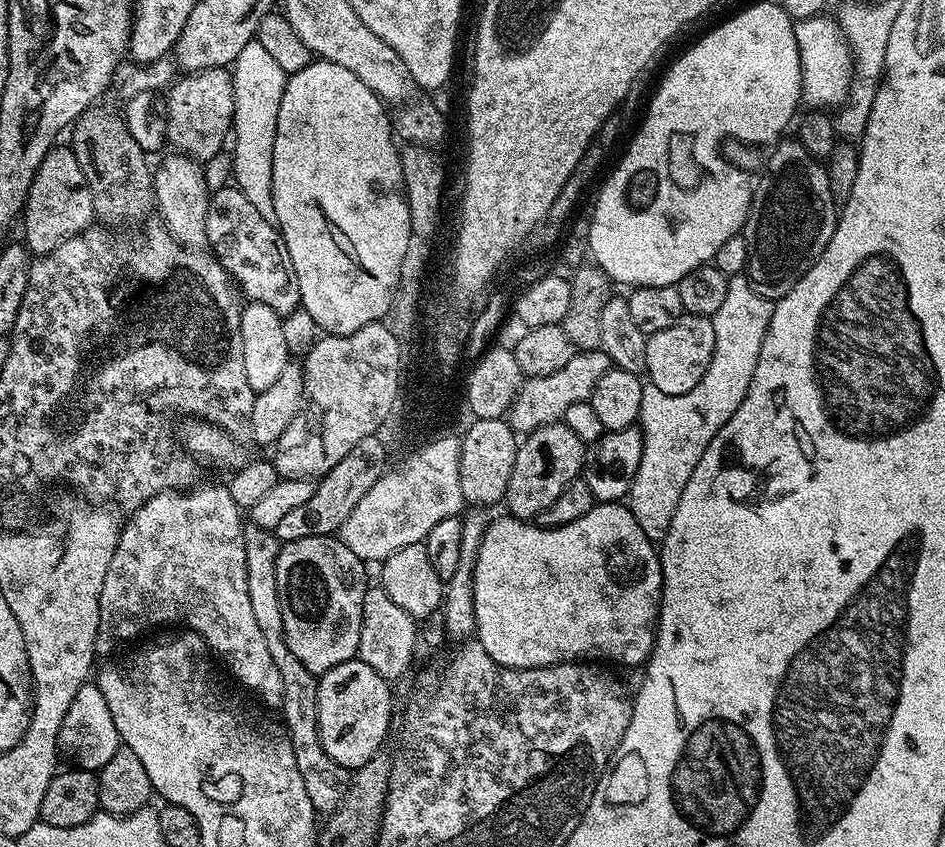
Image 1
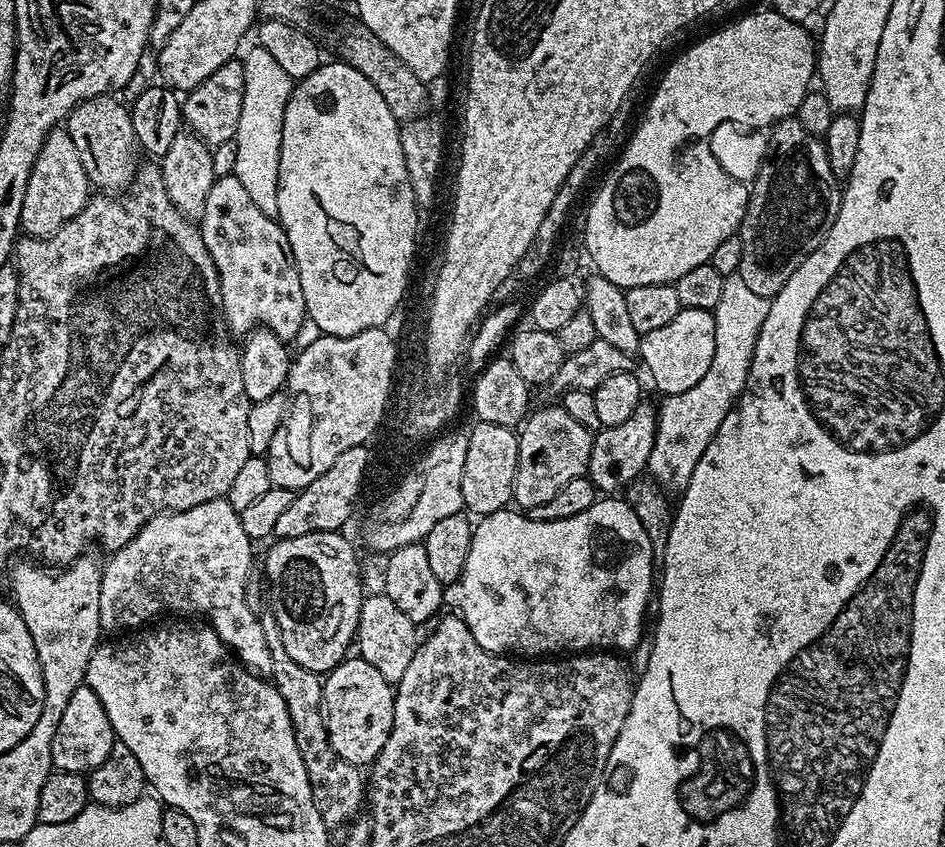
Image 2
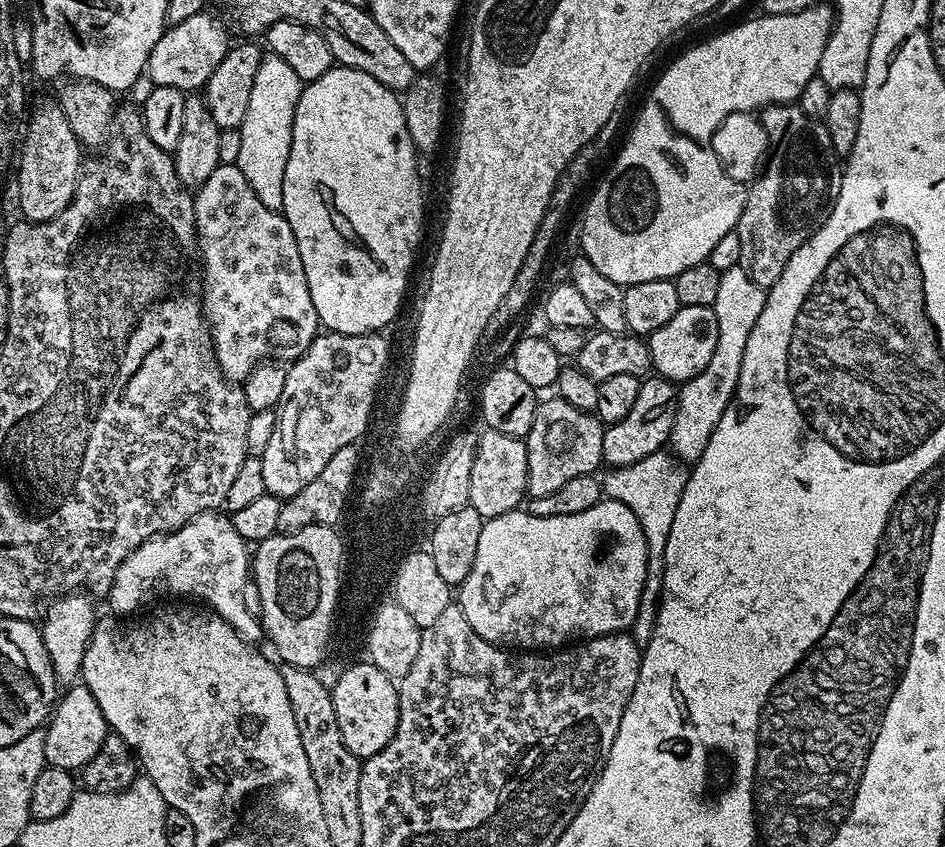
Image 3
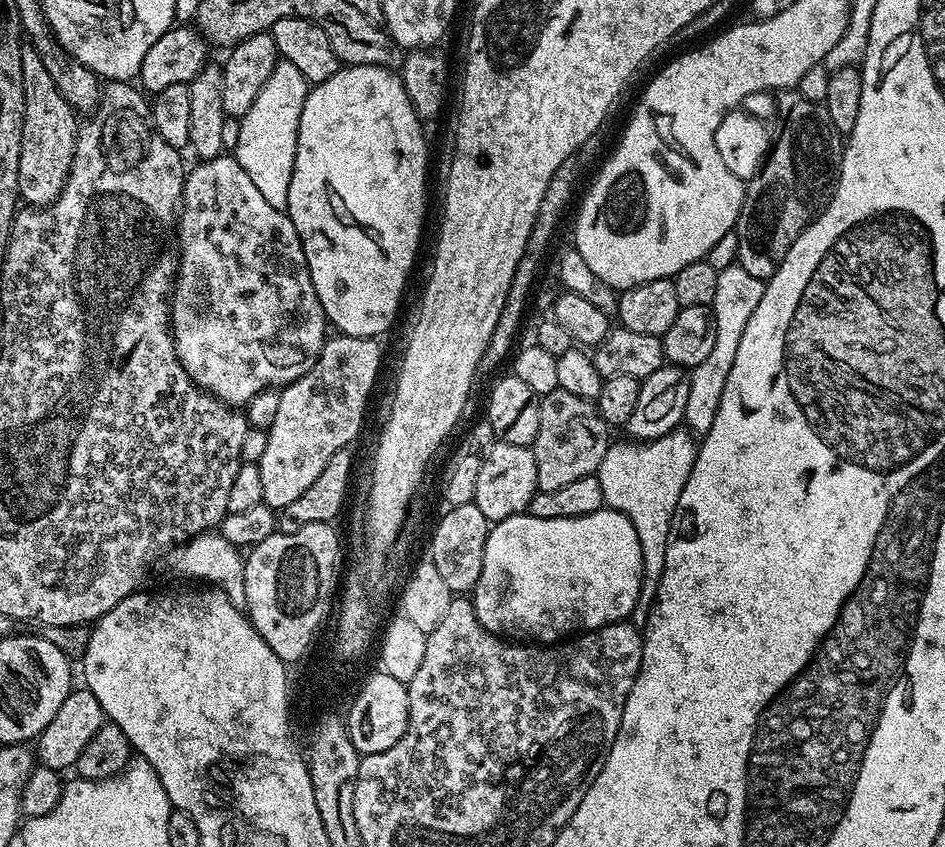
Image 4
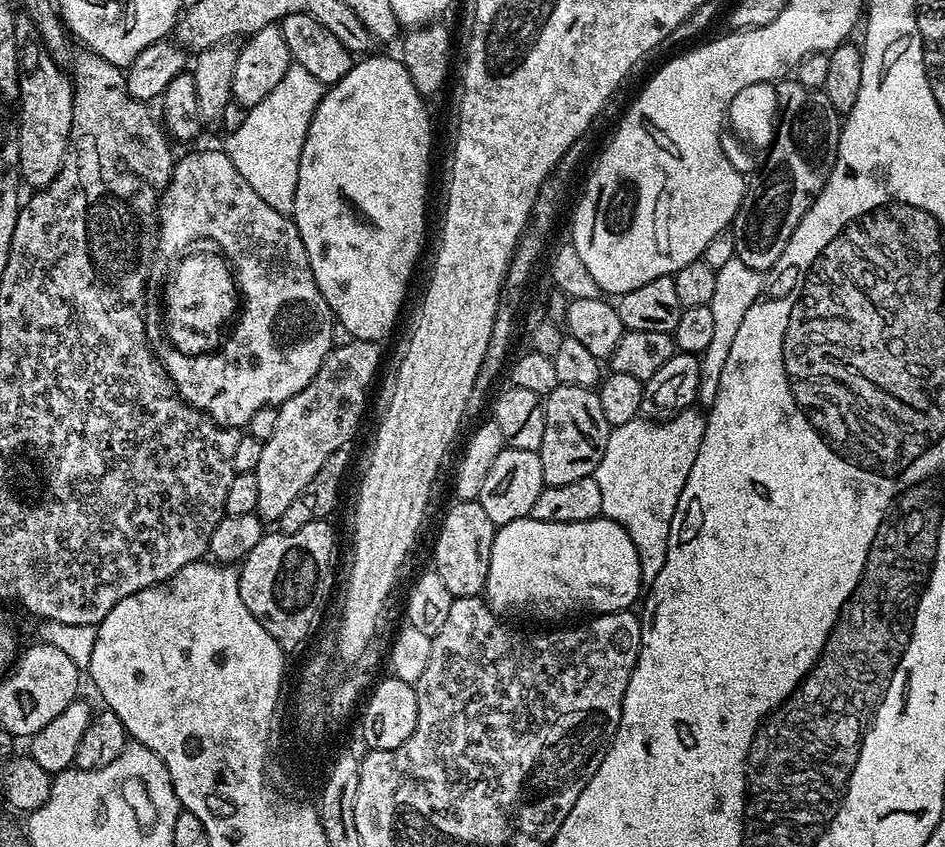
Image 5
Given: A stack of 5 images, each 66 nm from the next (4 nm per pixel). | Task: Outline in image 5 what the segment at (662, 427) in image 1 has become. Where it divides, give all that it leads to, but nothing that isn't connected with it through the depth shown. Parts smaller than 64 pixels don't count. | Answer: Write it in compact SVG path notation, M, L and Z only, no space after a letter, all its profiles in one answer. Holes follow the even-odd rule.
M732 259L726 266L716 269L714 278L714 298L708 304L710 314L714 314L714 338L710 338L710 346L700 356L700 394L699 403L710 406L714 402L714 394L718 394L718 378L722 374L722 366L726 366L726 357L730 355L730 346L738 335L738 326L742 326L742 318L746 318L746 310L754 306L754 302L764 292L765 273L746 266L746 262Z

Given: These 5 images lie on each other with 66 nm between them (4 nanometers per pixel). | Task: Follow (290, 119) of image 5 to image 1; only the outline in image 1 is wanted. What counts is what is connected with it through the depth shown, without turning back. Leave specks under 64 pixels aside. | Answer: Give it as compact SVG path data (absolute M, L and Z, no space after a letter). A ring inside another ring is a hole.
M256 39L246 42L242 54L238 54L235 64L230 68L234 82L234 114L232 115L232 130L230 133L230 148L232 144L232 176L235 187L246 194L254 210L262 214L262 218L272 220L274 217L274 134L278 130L278 106L282 106L282 94L288 81L288 76L278 66L278 62Z

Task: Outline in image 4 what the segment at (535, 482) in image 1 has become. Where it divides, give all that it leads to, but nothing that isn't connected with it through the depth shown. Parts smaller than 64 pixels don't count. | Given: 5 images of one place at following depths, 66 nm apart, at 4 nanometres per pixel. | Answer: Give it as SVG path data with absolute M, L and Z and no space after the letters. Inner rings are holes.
M561 388L541 396L538 434L530 445L534 462L538 462L537 489L542 492L559 490L578 478L596 474L610 445L608 432L610 425L604 421L593 401L578 398L578 394L570 394L570 390Z

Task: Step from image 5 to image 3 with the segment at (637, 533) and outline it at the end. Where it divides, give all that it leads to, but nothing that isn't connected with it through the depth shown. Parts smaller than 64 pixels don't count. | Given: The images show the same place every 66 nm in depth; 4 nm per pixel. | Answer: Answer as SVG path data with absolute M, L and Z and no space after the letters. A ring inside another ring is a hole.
M661 450L648 455L638 463L611 469L607 474L608 476L605 475L602 480L605 495L609 499L622 502L633 511L646 537L646 582L643 584L642 596L639 598L638 613L635 614L630 629L635 644L643 650L649 644L656 625L661 588L665 578L666 543L670 526L673 525L674 513L678 508L678 502L681 501L682 490L685 488L687 471L675 456Z

